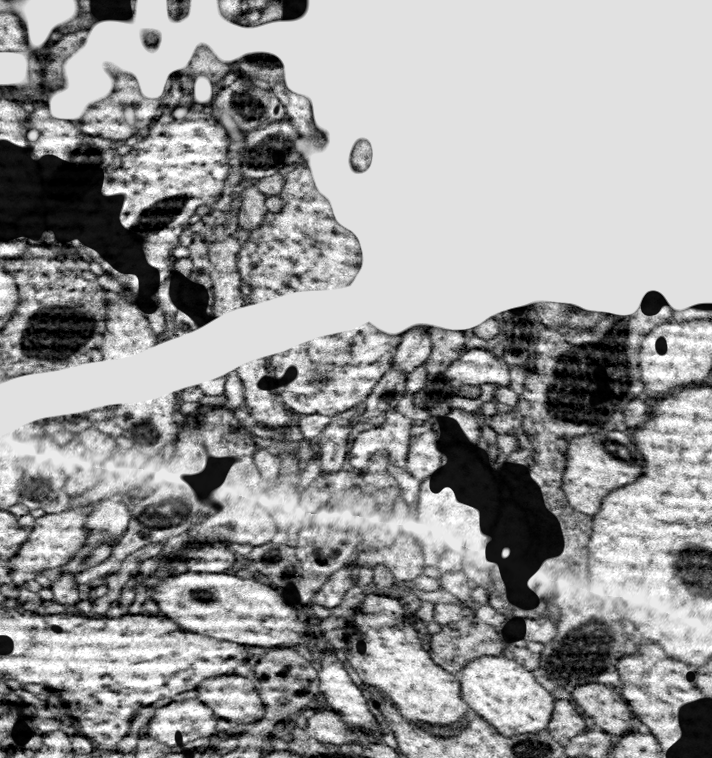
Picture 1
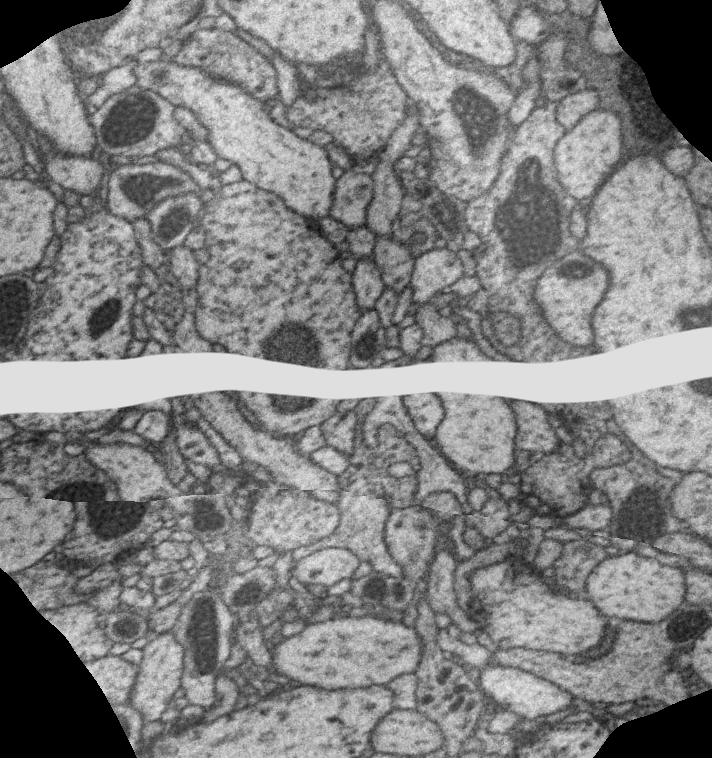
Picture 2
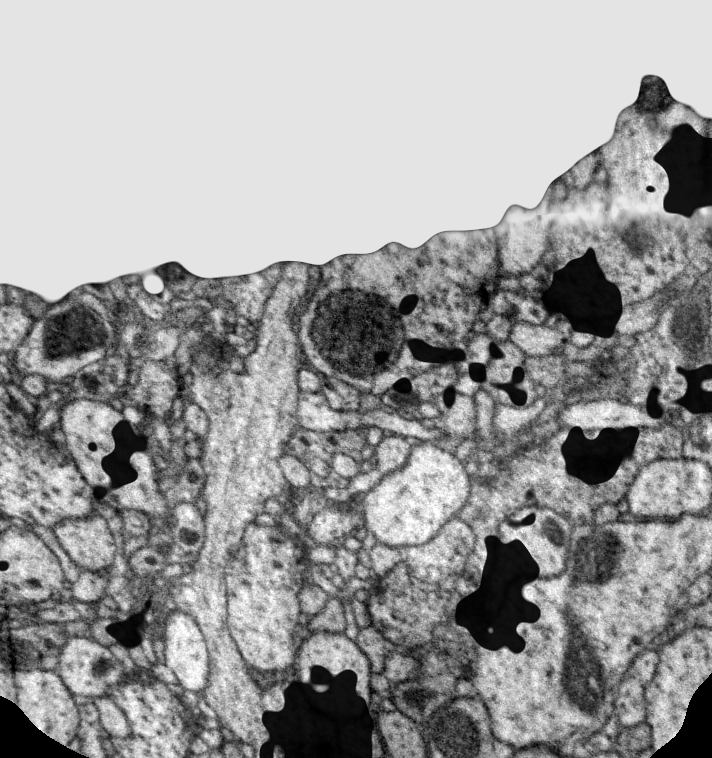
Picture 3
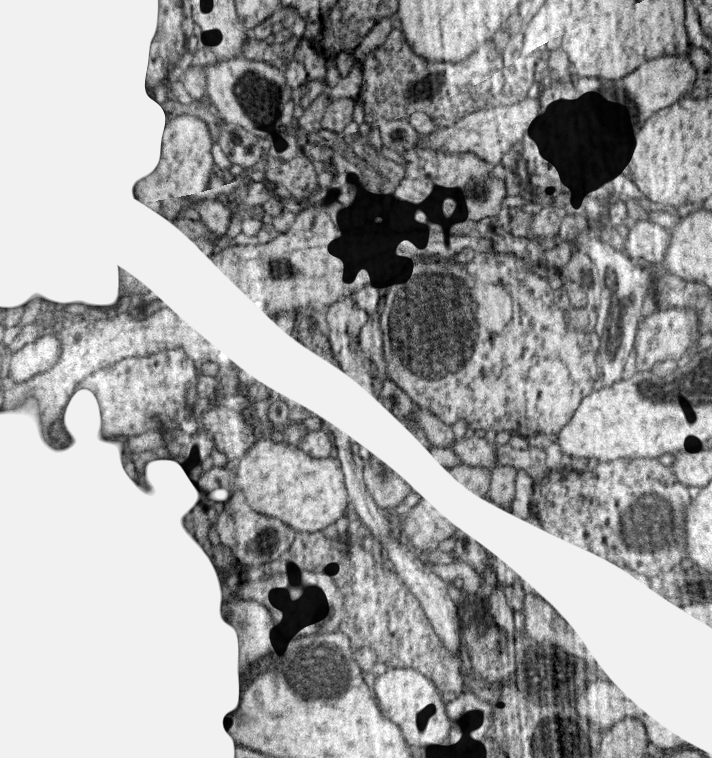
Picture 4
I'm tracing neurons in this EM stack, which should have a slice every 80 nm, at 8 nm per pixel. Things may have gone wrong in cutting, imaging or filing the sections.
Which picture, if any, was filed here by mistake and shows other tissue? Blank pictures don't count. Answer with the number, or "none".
none

